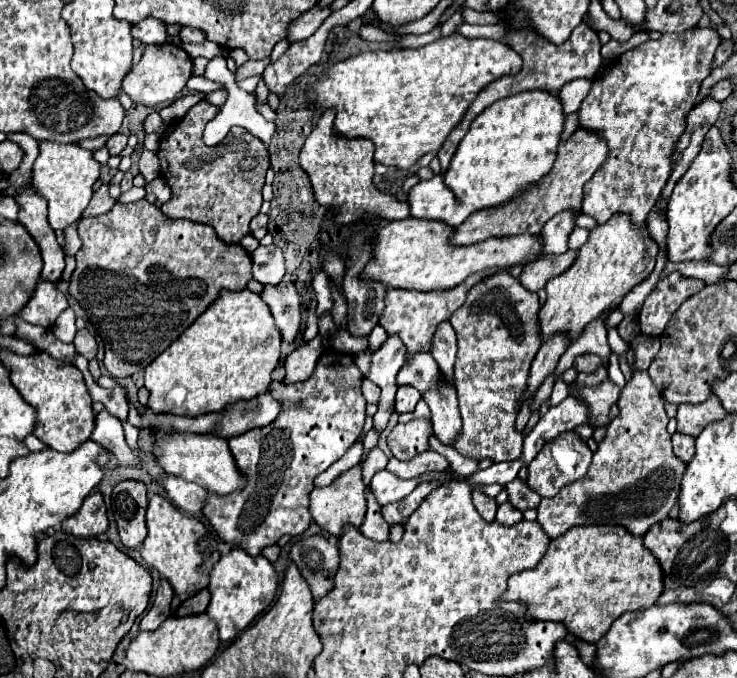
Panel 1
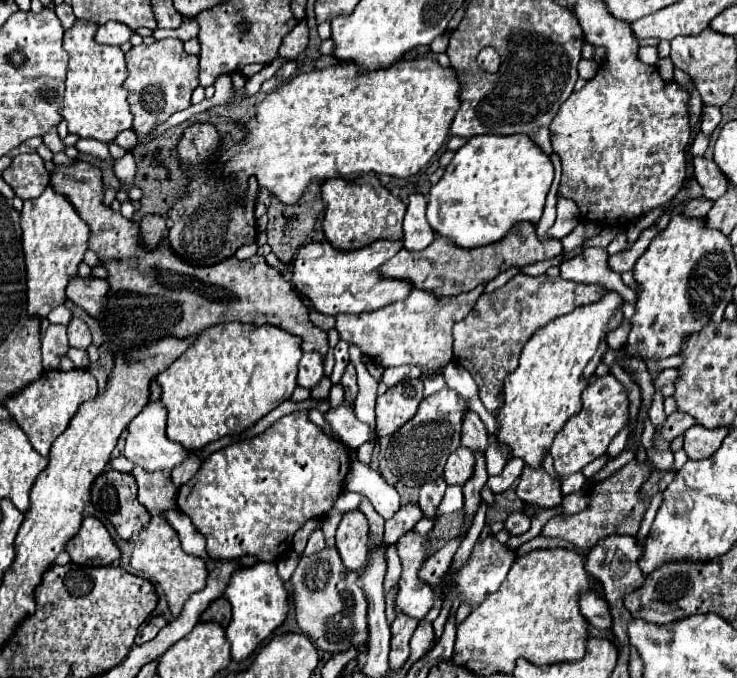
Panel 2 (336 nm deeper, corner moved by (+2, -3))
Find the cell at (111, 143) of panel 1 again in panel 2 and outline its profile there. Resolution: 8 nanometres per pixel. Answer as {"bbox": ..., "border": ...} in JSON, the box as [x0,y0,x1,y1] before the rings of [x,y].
{"bbox":[115,131,139,151],"border":[[[123,131],[123,133],[119,133],[119,139],[115,139],[115,143],[129,151],[129,149],[133,149],[139,143],[139,139],[137,139],[135,131]]]}

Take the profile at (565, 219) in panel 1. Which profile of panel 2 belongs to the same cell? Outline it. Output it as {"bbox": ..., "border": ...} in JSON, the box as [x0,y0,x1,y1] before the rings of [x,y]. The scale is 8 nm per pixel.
{"bbox":[337,287,485,373],"border":[[[475,287],[469,293],[457,295],[455,299],[435,299],[429,291],[411,291],[407,299],[395,301],[377,311],[359,313],[359,315],[337,315],[337,331],[351,345],[357,345],[363,355],[369,355],[381,367],[397,365],[417,365],[423,373],[437,367],[445,367],[453,359],[453,335],[451,329],[455,323],[463,321],[469,311],[475,307],[475,301],[485,287]]]}

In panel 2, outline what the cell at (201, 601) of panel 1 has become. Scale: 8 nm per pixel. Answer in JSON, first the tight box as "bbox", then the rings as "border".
{"bbox":[201,599,231,627],"border":[[[227,599],[213,601],[207,611],[203,611],[201,621],[217,621],[221,627],[227,627],[231,621],[231,605]]]}

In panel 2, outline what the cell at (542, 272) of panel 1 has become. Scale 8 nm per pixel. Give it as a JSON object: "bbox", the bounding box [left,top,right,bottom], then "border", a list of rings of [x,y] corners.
{"bbox":[561,249,635,303],"border":[[[585,249],[573,259],[561,263],[561,277],[577,283],[603,283],[603,287],[607,287],[609,291],[617,291],[625,301],[635,303],[635,291],[621,281],[619,273],[609,269],[607,259],[607,249]]]}

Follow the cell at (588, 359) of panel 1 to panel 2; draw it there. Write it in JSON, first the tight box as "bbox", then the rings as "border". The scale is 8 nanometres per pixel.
{"bbox":[655,369,679,397],"border":[[[665,369],[665,371],[655,379],[655,387],[659,387],[665,397],[671,397],[673,391],[675,391],[675,379],[679,379],[679,371],[677,371],[677,369]]]}

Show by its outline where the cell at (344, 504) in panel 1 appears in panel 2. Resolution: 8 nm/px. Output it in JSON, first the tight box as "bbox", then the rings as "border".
{"bbox":[335,509,369,571],"border":[[[355,509],[343,515],[335,541],[345,569],[363,571],[369,559],[369,523],[361,511]]]}

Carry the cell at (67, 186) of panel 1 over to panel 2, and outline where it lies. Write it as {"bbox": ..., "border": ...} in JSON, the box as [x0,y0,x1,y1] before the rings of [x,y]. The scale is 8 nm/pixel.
{"bbox":[21,187,89,317],"border":[[[47,187],[41,197],[25,201],[21,211],[21,229],[27,269],[27,315],[47,317],[51,309],[67,301],[65,289],[67,283],[77,277],[77,267],[87,251],[89,227],[63,195]]]}

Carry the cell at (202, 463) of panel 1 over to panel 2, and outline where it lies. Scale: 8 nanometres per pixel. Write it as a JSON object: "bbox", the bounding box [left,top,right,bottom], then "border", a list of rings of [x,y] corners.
{"bbox":[125,403,189,471],"border":[[[147,403],[143,411],[129,423],[127,427],[127,441],[125,441],[125,457],[133,461],[135,465],[143,467],[145,471],[171,471],[171,467],[179,465],[183,459],[189,457],[189,451],[179,447],[179,443],[173,443],[167,439],[166,430],[166,413],[163,403]]]}

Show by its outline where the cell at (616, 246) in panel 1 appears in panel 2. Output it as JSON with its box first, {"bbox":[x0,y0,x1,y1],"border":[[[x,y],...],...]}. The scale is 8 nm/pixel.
{"bbox":[495,291,623,469],"border":[[[607,291],[599,303],[577,307],[573,313],[551,321],[523,347],[519,367],[503,383],[503,407],[495,413],[499,421],[495,437],[499,445],[509,447],[509,459],[519,457],[533,469],[543,465],[555,435],[567,419],[581,411],[583,387],[607,349],[605,335],[623,319],[621,303],[619,293]]]}

